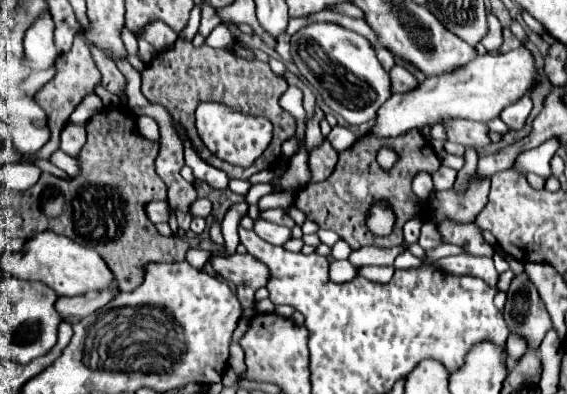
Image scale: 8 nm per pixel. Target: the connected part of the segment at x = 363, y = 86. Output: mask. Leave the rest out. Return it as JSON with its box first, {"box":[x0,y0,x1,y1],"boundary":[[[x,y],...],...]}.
{"box":[291,22,391,124],"boundary":[[[317,22],[311,24],[303,30],[299,30],[293,38],[291,38],[291,56],[293,56],[293,64],[297,66],[297,70],[301,72],[301,76],[321,94],[323,102],[337,114],[341,114],[347,124],[363,124],[375,118],[377,110],[387,102],[387,98],[391,96],[391,78],[389,74],[383,70],[381,62],[377,60],[375,48],[359,34],[341,28],[337,24],[329,24],[329,22]]]}

